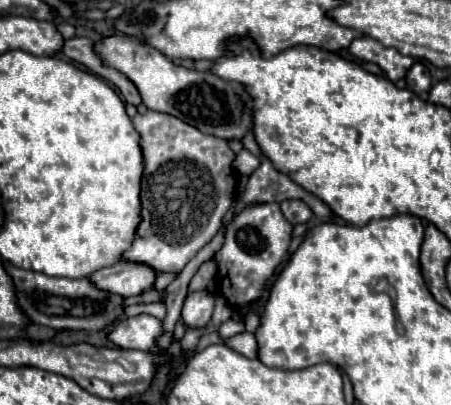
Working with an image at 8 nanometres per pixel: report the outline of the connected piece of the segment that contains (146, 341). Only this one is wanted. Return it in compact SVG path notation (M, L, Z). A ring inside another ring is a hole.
M139 314L127 320L121 320L111 332L109 340L119 348L149 350L161 334L161 322L149 314Z

